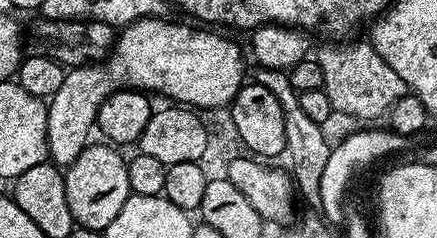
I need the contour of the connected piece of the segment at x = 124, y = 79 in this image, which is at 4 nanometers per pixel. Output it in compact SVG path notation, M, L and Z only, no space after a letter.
M143 17L125 25L117 34L113 47L102 65L81 65L67 70L62 86L48 101L47 113L47 147L49 160L58 167L72 165L90 143L90 131L93 132L97 113L102 103L119 90L135 89L147 93L164 93L176 100L173 102L205 111L204 109L224 108L229 106L238 91L243 88L244 59L241 49L230 39L226 39L215 30L198 25L184 25L164 21L165 18Z

